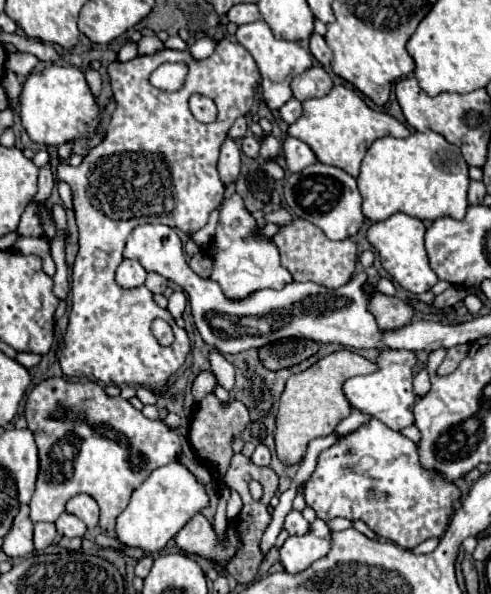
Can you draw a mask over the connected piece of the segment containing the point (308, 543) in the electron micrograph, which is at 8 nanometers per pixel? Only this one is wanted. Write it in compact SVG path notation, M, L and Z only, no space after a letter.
M322 519L310 523L310 531L300 537L288 537L280 547L280 561L288 573L298 573L324 557L332 545L332 531Z

